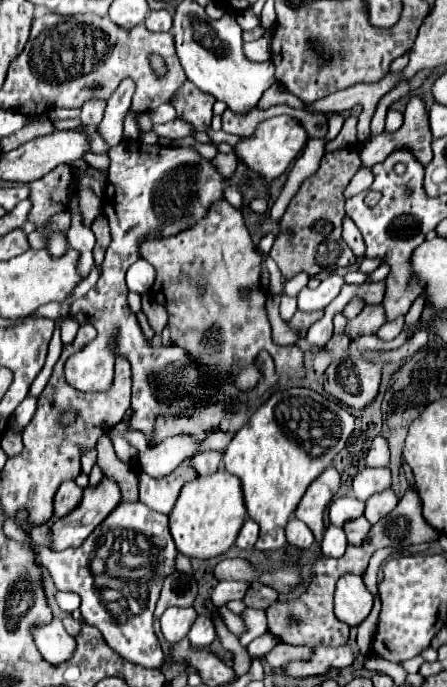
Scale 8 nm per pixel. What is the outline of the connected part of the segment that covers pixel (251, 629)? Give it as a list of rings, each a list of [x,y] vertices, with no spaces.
[[[247,608],[245,612],[243,612],[243,620],[245,620],[245,624],[247,624],[247,632],[239,638],[241,640],[241,646],[245,646],[247,648],[247,644],[251,642],[251,640],[255,640],[257,636],[262,636],[268,630],[267,618],[264,610],[253,610],[253,608]]]

